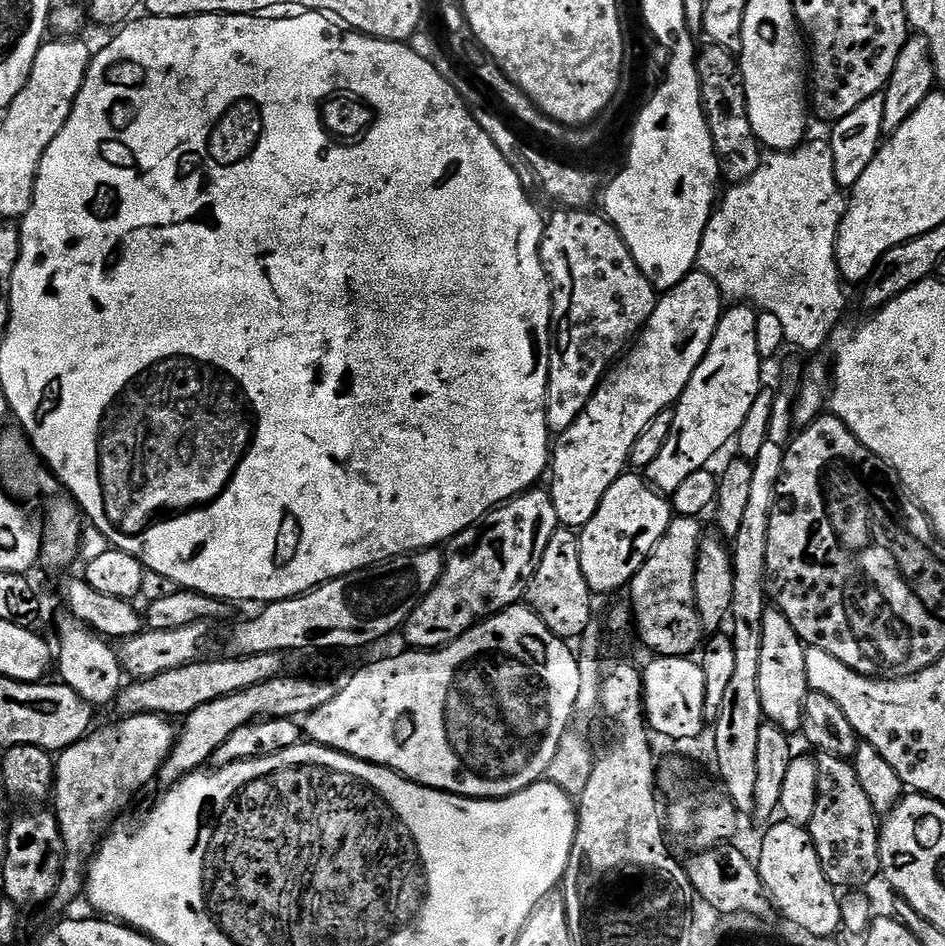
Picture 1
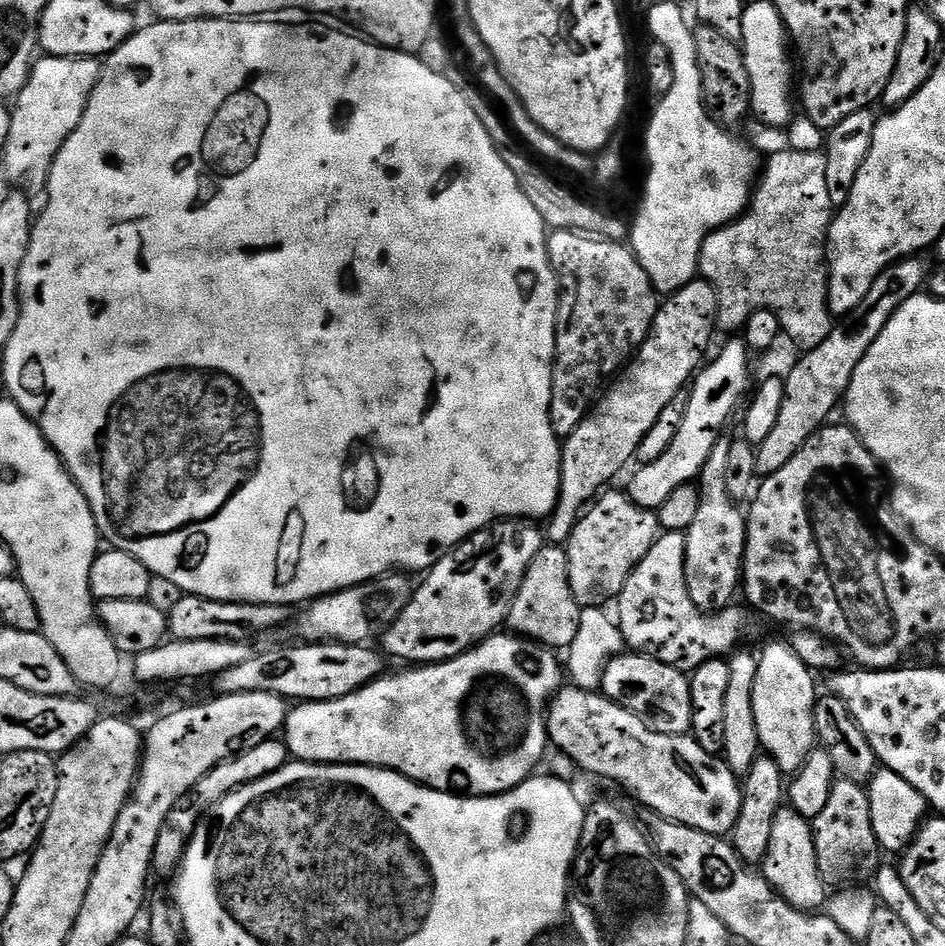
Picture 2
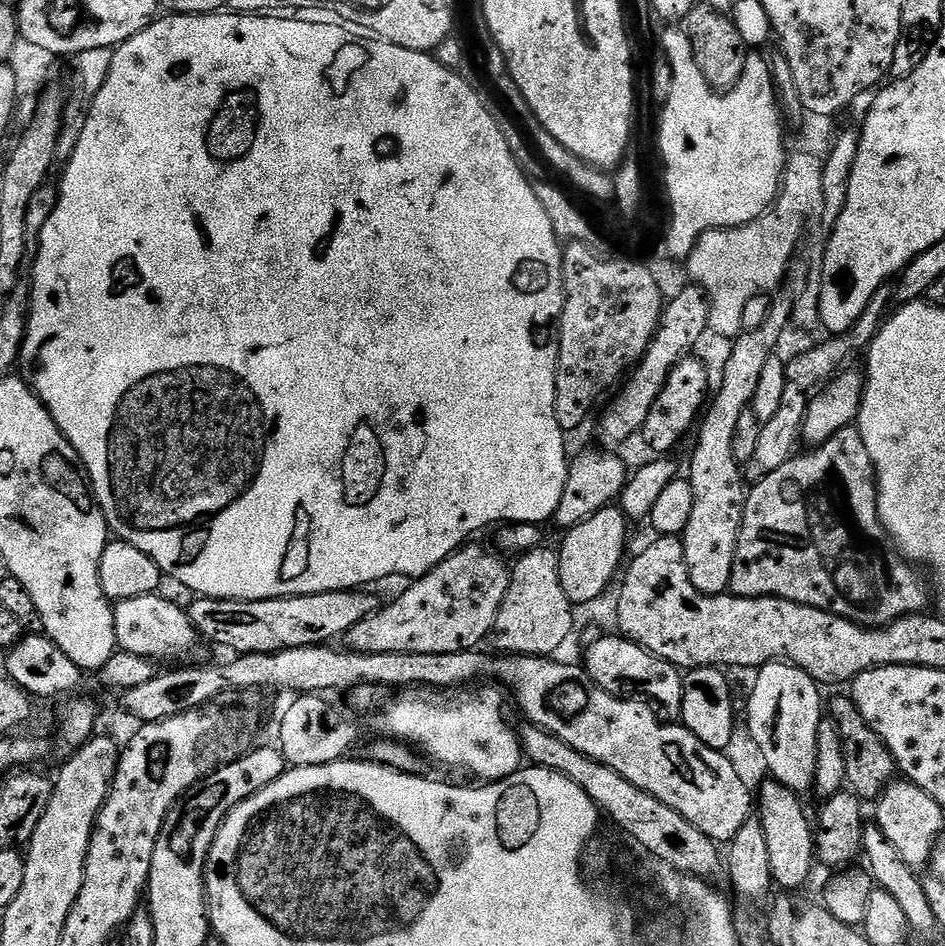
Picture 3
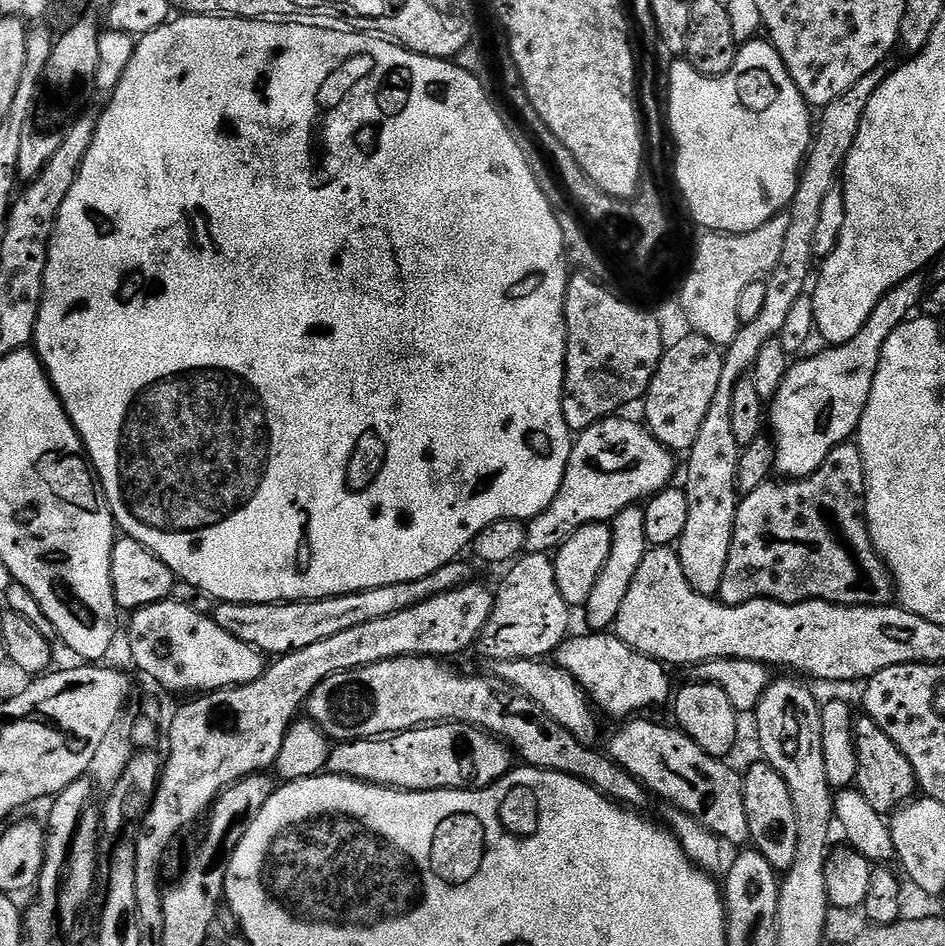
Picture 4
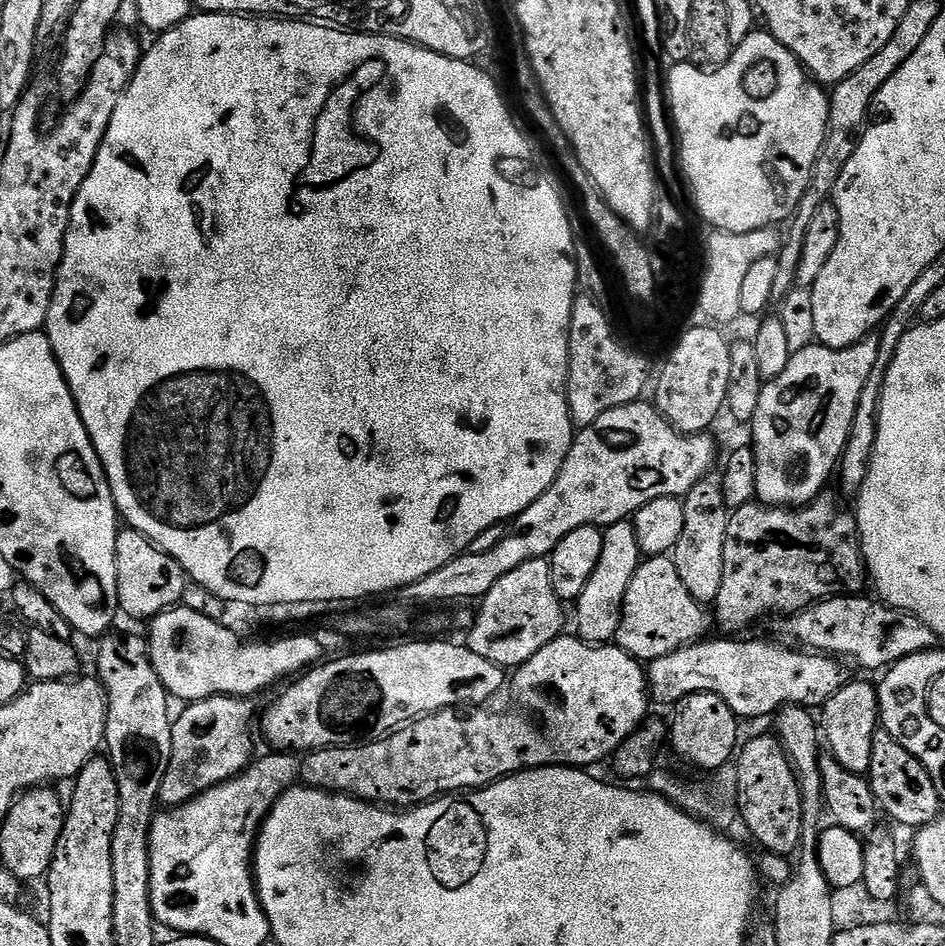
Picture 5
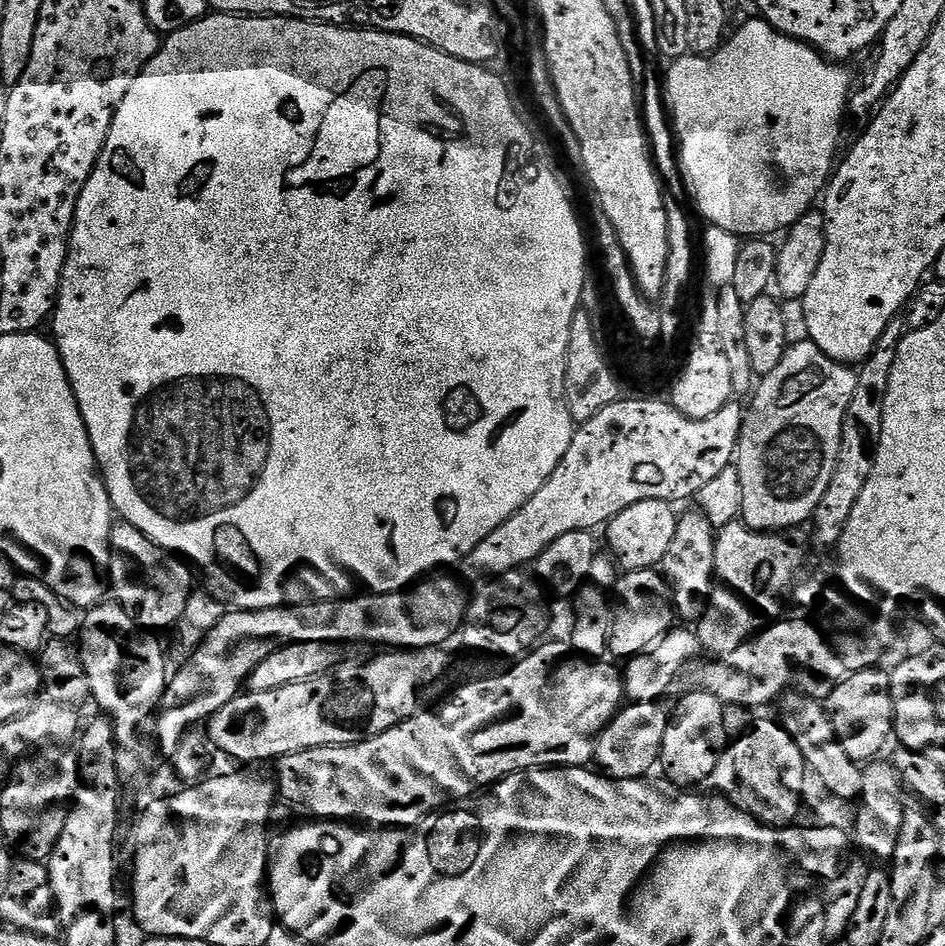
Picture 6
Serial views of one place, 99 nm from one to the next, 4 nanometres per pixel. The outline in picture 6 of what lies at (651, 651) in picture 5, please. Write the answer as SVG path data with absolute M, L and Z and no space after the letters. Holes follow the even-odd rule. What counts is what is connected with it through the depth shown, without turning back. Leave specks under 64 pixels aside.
M643 568L637 572L624 572L617 579L614 585L614 615L612 617L612 639L610 641L610 652L613 657L615 655L624 656L623 658L639 656L641 652L653 648L667 632L672 631L673 627L672 596L668 592L668 583L664 581L664 577L659 571Z

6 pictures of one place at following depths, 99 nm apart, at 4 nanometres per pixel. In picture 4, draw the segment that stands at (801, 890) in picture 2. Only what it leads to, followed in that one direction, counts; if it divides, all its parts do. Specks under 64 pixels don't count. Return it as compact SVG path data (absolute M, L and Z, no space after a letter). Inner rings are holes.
M767 762L759 763L750 765L742 776L746 822L755 850L765 856L777 874L783 874L794 866L794 854L798 854L798 818L794 818L794 802L790 802L790 790L782 782L782 774Z

